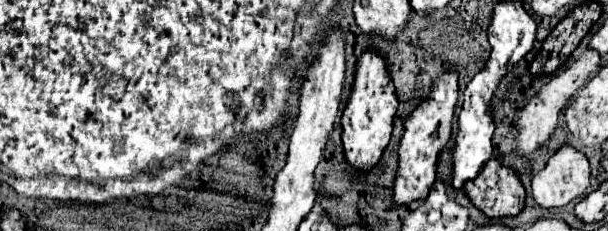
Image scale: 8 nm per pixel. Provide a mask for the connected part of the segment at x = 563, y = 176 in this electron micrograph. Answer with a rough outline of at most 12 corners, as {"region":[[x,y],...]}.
{"region":[[562,145],[532,179],[540,207],[564,207],[590,185],[584,153]]}

